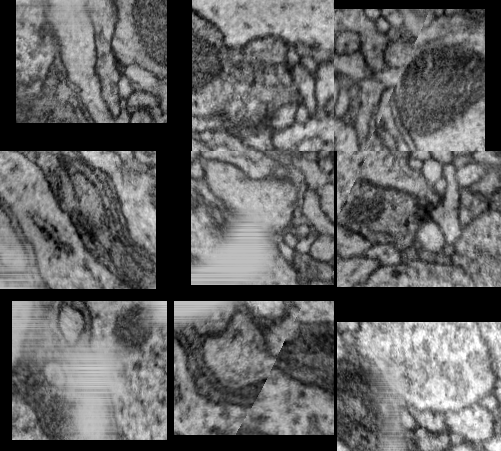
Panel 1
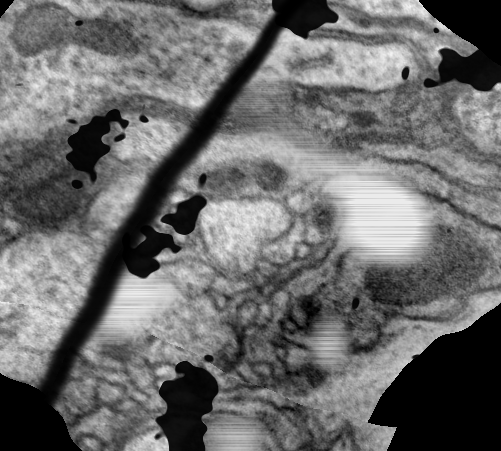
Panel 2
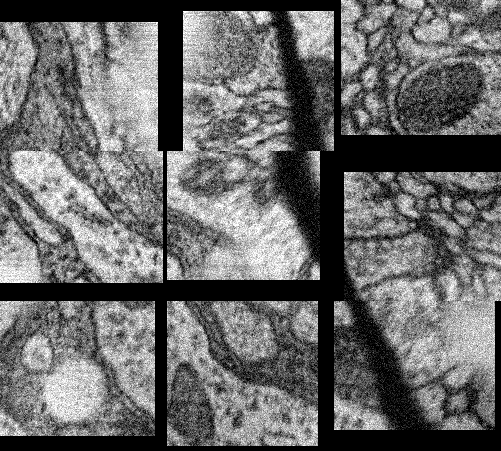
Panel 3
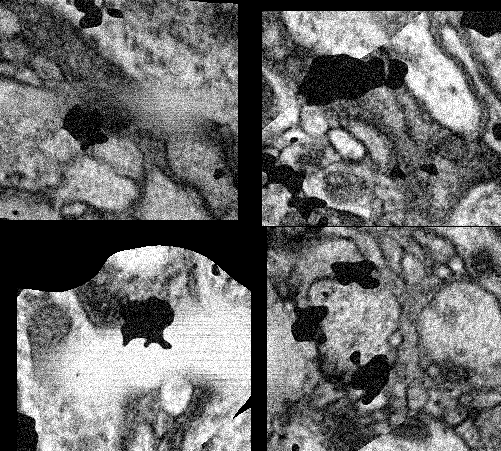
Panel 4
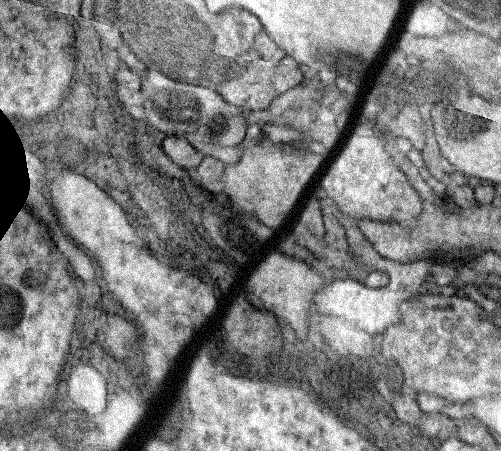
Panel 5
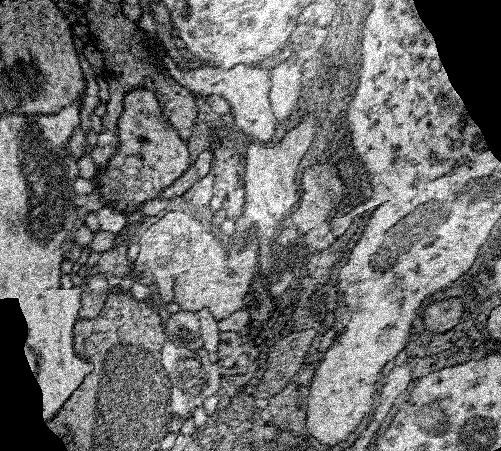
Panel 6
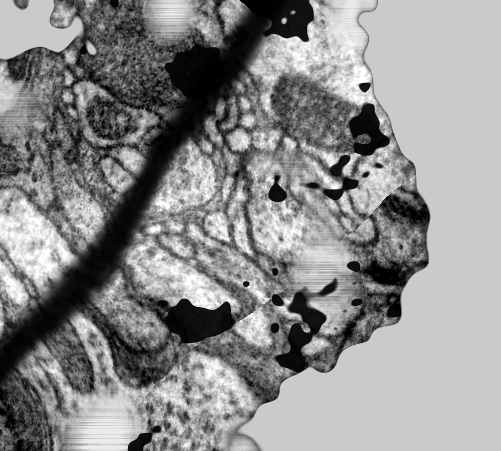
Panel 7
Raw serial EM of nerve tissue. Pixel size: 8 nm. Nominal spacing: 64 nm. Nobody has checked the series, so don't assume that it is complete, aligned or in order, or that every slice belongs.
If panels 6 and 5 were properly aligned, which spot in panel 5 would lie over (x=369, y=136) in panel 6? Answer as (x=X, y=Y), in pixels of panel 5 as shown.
(x=274, y=394)

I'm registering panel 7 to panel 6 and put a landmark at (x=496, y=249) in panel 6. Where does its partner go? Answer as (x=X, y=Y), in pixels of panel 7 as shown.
(x=22, y=407)

